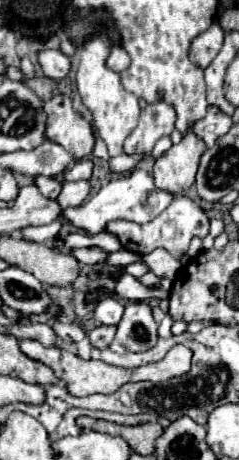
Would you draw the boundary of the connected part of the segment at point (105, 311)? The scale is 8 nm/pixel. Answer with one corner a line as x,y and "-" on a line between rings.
105,297
105,301
97,303
93,315
103,325
117,325
123,315
123,303
117,297

